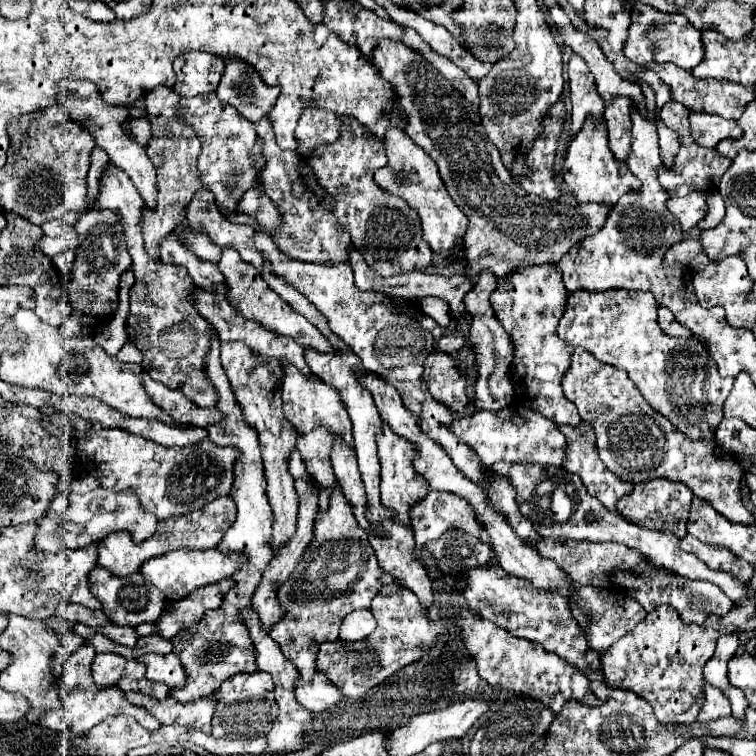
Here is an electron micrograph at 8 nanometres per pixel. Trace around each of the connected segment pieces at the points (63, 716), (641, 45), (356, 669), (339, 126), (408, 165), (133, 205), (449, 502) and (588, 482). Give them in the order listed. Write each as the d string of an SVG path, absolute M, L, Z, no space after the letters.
M84 644L82 648L78 648L64 664L64 676L62 676L62 682L60 682L60 696L62 696L62 708L58 710L52 710L52 712L46 712L42 718L40 718L40 726L42 728L48 728L48 730L56 730L56 732L68 732L68 734L84 734L88 732L90 728L94 728L96 724L104 722L108 716L120 716L120 714L126 714L126 716L132 716L136 718L138 724L142 724L146 730L156 730L160 728L160 722L146 710L142 708L136 708L132 706L130 702L126 702L124 694L114 686L114 688L106 688L106 690L100 690L98 686L94 686L94 680L92 680L92 672L90 672L90 664L94 660L96 652L90 644Z
M636 2L632 4L632 26L628 42L624 46L624 54L638 66L644 66L648 62L660 62L660 64L674 62L684 70L692 70L704 58L702 34L682 14L664 14L656 10L638 12L638 2Z
M398 582L384 586L380 594L374 598L370 610L376 616L378 626L366 640L360 642L336 640L320 644L320 652L316 658L316 668L322 674L326 674L328 680L332 680L334 686L346 698L364 696L370 688L384 682L396 670L420 660L422 654L438 640L438 634L446 632L450 626L450 620L430 620L418 606L418 598L404 586L398 586Z
M306 110L296 128L296 138L300 140L298 154L308 156L310 150L336 142L342 130L350 130L350 126L338 114L330 114L330 110Z
M390 128L386 132L384 148L388 154L388 166L384 166L382 170L376 170L376 182L384 190L398 194L406 202L410 202L410 206L414 206L414 210L418 212L418 216L422 220L422 230L424 230L422 238L430 244L430 248L436 254L440 254L444 258L454 256L464 246L468 218L464 216L464 212L454 204L454 200L446 192L446 188L440 180L440 174L438 174L438 166L418 144L414 144L398 128Z
M108 162L102 168L100 176L100 190L96 196L96 206L98 208L108 208L114 210L122 222L126 222L126 234L130 234L130 256L132 260L150 260L142 246L142 206L144 200L134 190L134 184L118 166Z
M430 490L426 498L410 508L410 524L414 530L416 546L424 546L426 542L440 538L440 534L452 528L462 528L468 534L482 538L482 542L488 542L486 528L474 518L470 504L464 498L438 490Z
M580 422L578 426L558 426L560 432L564 432L566 436L566 452L564 452L564 470L572 472L572 474L578 474L584 482L584 486L588 488L588 494L592 494L594 498L598 498L608 510L612 512L618 512L616 510L616 502L618 498L622 498L624 494L630 494L632 492L632 484L626 482L626 480L620 480L614 472L606 470L606 466L602 464L600 456L598 456L598 448L596 448L596 436L594 436L594 428L588 424L588 422Z

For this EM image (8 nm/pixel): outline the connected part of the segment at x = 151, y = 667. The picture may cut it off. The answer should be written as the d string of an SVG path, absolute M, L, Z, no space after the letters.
M144 654L138 662L146 666L148 680L164 682L168 688L178 688L186 682L186 670L182 670L176 654Z

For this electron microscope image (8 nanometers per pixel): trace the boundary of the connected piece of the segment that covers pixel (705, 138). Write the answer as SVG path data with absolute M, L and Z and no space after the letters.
M692 112L690 114L692 138L698 146L714 148L724 138L740 138L742 130L736 120L726 120L710 112Z

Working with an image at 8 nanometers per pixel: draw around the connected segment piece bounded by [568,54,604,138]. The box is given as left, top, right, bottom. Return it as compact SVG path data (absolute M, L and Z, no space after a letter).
M572 54L568 62L568 76L570 76L570 100L572 100L570 136L574 138L588 114L594 118L600 118L604 110L604 102L596 90L594 76L590 74L582 56Z

